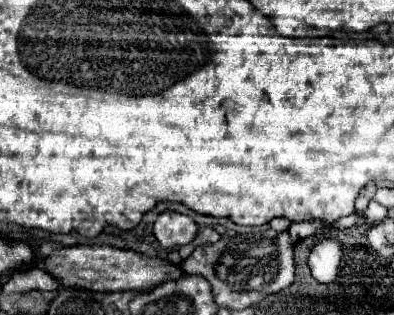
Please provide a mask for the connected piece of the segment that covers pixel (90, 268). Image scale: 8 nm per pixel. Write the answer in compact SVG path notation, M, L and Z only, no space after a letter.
M68 246L46 258L46 270L60 280L62 286L78 286L86 290L118 292L118 290L150 290L162 282L178 280L184 272L160 258L150 258L142 252L120 250L112 246Z

